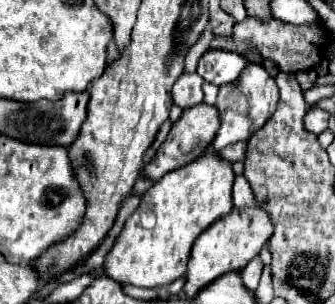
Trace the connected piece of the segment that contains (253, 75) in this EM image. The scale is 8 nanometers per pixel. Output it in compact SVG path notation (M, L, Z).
M249 64L249 68L245 68L235 82L225 84L225 86L219 88L215 108L219 110L221 126L217 130L213 146L217 150L221 150L221 148L225 148L225 146L229 146L233 142L249 140L249 136L253 136L253 132L257 128L261 128L265 124L265 120L269 120L269 116L273 116L273 112L277 108L277 100L279 100L277 84L267 74L263 64Z

